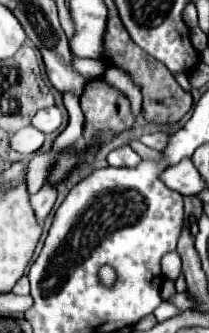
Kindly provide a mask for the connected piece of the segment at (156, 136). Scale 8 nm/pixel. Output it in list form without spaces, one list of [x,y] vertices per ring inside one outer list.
[[[158,131],[151,134],[151,136],[141,136],[139,140],[146,146],[161,151],[167,146],[168,135],[164,132]]]

